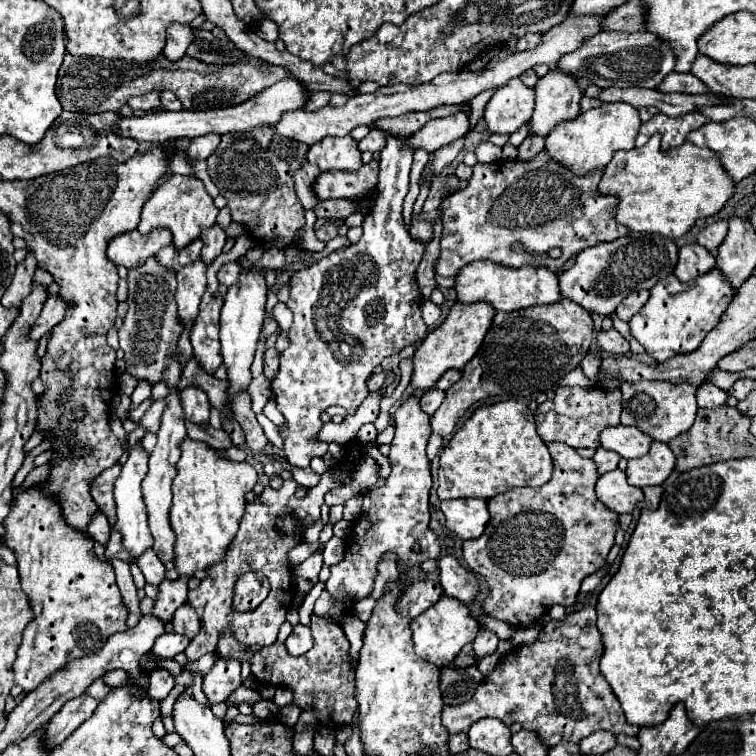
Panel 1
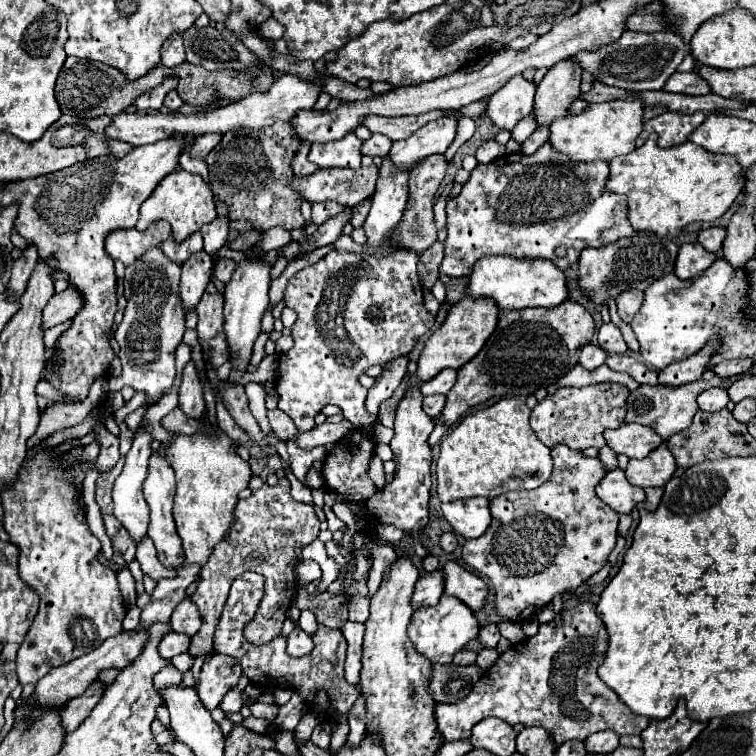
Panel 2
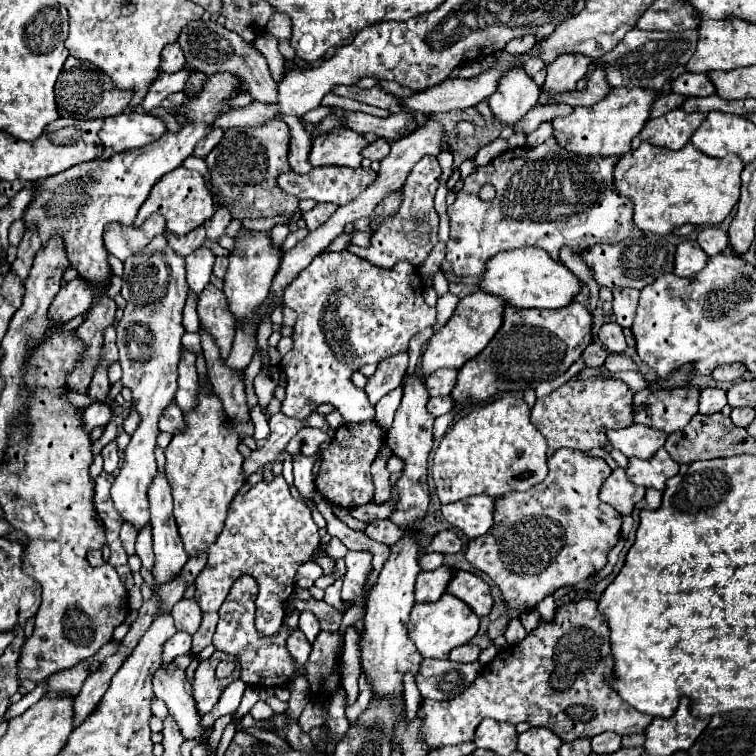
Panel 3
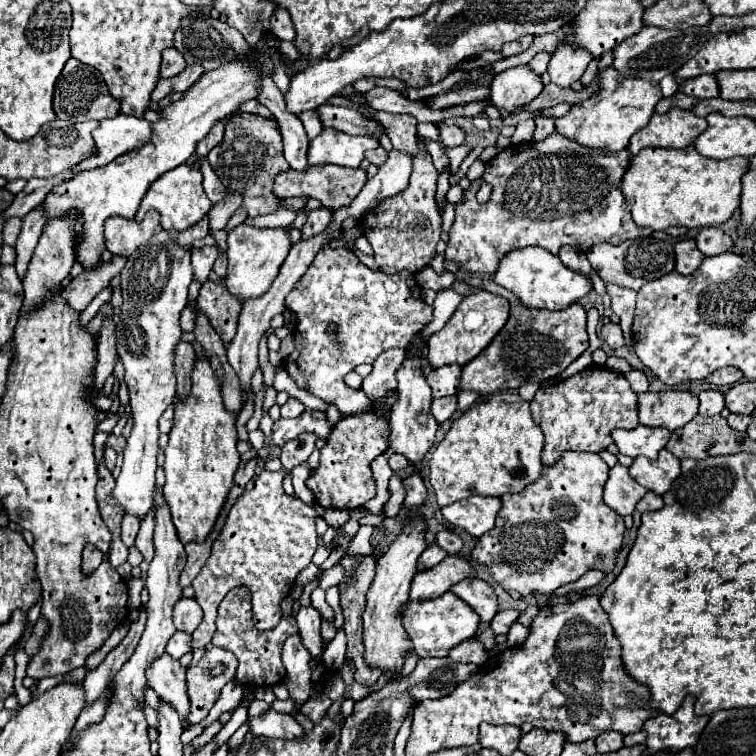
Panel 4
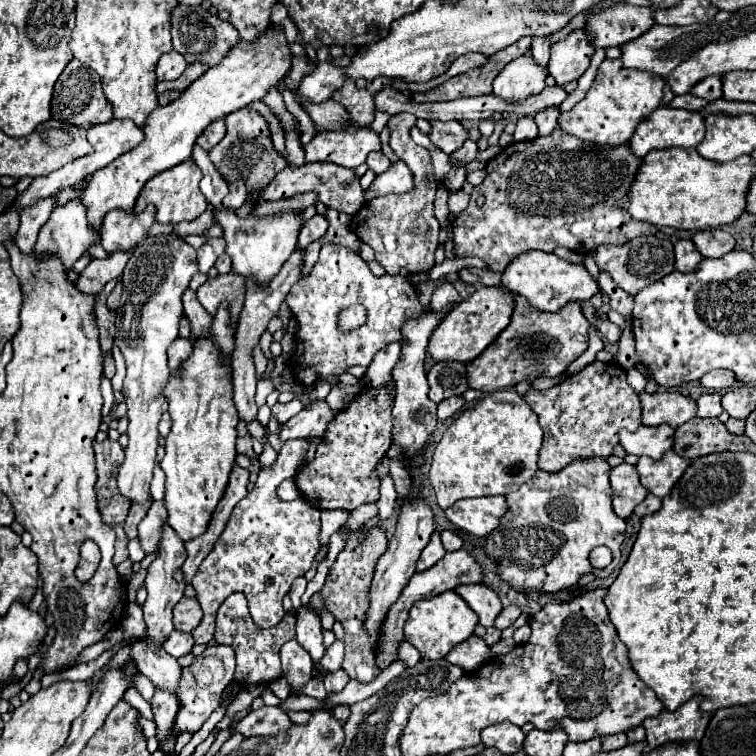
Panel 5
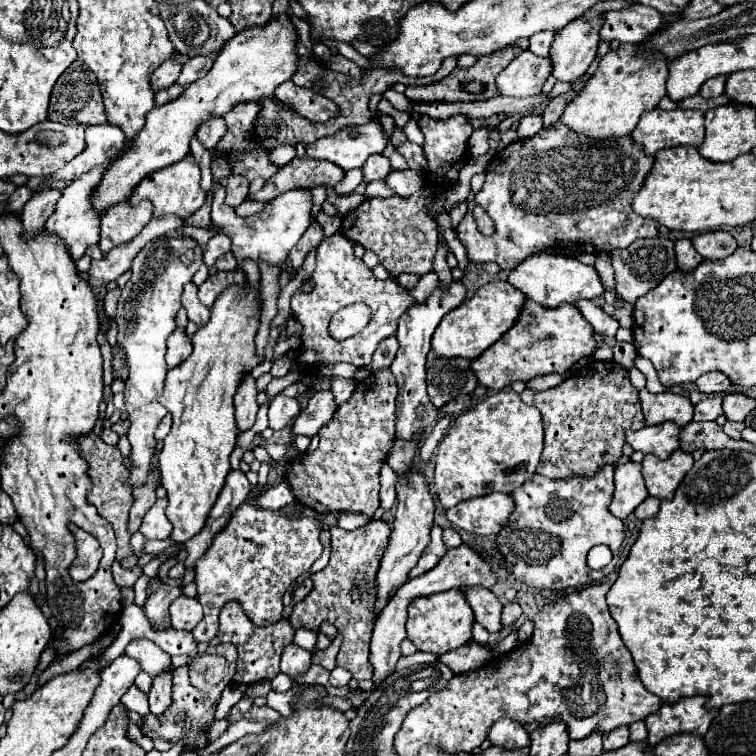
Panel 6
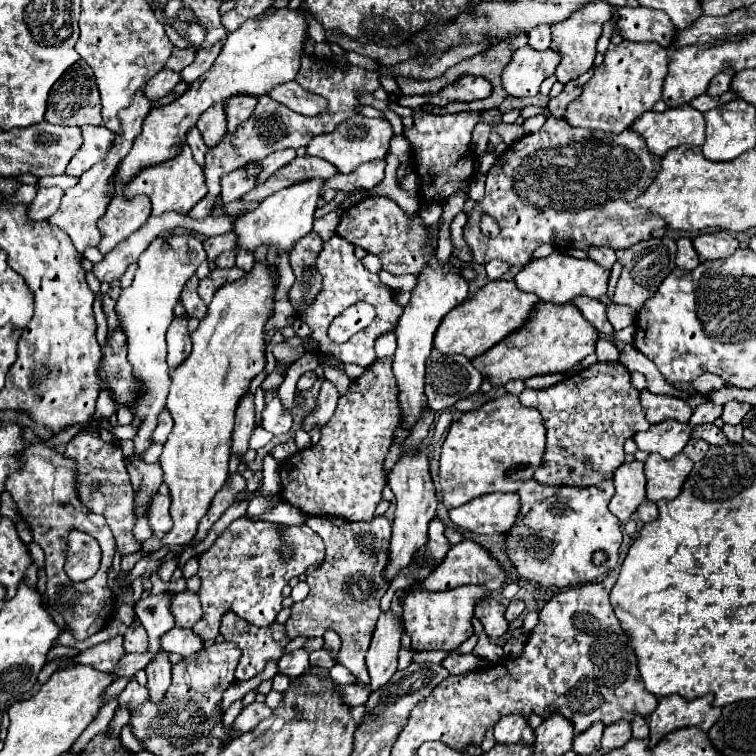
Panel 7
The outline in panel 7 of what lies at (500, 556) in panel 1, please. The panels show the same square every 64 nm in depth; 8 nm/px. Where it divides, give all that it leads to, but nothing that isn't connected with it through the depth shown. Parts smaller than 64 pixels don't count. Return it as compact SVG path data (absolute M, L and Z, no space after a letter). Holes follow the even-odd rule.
M530 478L520 486L518 496L520 496L520 512L510 532L506 532L506 556L514 564L520 578L534 582L538 586L546 586L546 588L548 586L566 588L566 586L594 582L600 576L606 576L616 568L618 548L622 544L622 522L608 510L608 502L614 496L614 482L610 478L602 480L598 486L586 486L586 488L546 486ZM594 550L608 552L608 562L602 566L594 566L592 564Z

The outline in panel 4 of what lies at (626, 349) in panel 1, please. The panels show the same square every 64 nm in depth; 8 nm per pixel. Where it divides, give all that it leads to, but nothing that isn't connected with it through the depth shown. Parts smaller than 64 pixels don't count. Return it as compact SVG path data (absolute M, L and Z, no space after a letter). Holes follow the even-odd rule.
M612 322L604 324L602 330L600 330L600 336L604 338L604 342L606 342L612 350L624 346L624 334L622 334L622 328L620 328L618 324L612 324Z

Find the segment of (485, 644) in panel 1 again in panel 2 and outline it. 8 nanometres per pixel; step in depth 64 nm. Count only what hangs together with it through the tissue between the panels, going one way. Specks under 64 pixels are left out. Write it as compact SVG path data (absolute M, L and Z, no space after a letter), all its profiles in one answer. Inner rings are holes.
M486 624L480 628L480 634L478 634L478 642L484 646L484 648L496 648L498 640L500 640L500 632L496 628L496 624Z

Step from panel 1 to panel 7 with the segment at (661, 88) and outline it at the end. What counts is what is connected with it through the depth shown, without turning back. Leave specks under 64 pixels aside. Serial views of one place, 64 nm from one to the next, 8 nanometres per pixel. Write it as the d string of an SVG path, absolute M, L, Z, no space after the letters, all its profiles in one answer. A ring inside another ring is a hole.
M720 72L720 76L714 76L712 82L710 82L710 86L708 86L708 90L706 90L706 94L712 96L712 98L724 94L730 88L732 76L734 76L734 72Z

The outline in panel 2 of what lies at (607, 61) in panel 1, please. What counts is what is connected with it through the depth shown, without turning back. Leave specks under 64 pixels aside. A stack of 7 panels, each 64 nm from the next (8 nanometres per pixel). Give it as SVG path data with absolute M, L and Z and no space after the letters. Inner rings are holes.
M626 30L616 42L590 52L578 52L572 60L582 68L582 72L606 86L624 90L662 90L668 76L674 74L680 60L684 60L684 44L680 44L680 36L672 36L670 32L642 34Z

